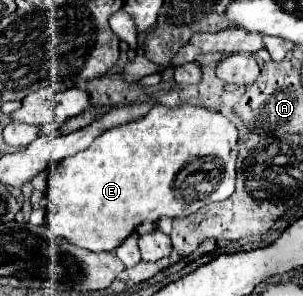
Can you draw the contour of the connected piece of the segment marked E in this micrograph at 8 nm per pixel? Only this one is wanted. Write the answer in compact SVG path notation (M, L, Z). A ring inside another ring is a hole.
M162 104L136 122L116 126L100 134L90 148L60 160L47 177L46 226L58 238L92 252L116 250L144 220L156 222L162 216L182 218L198 212L202 206L226 200L234 192L234 164L238 154L238 130L222 116L204 106L184 104L166 108Z

